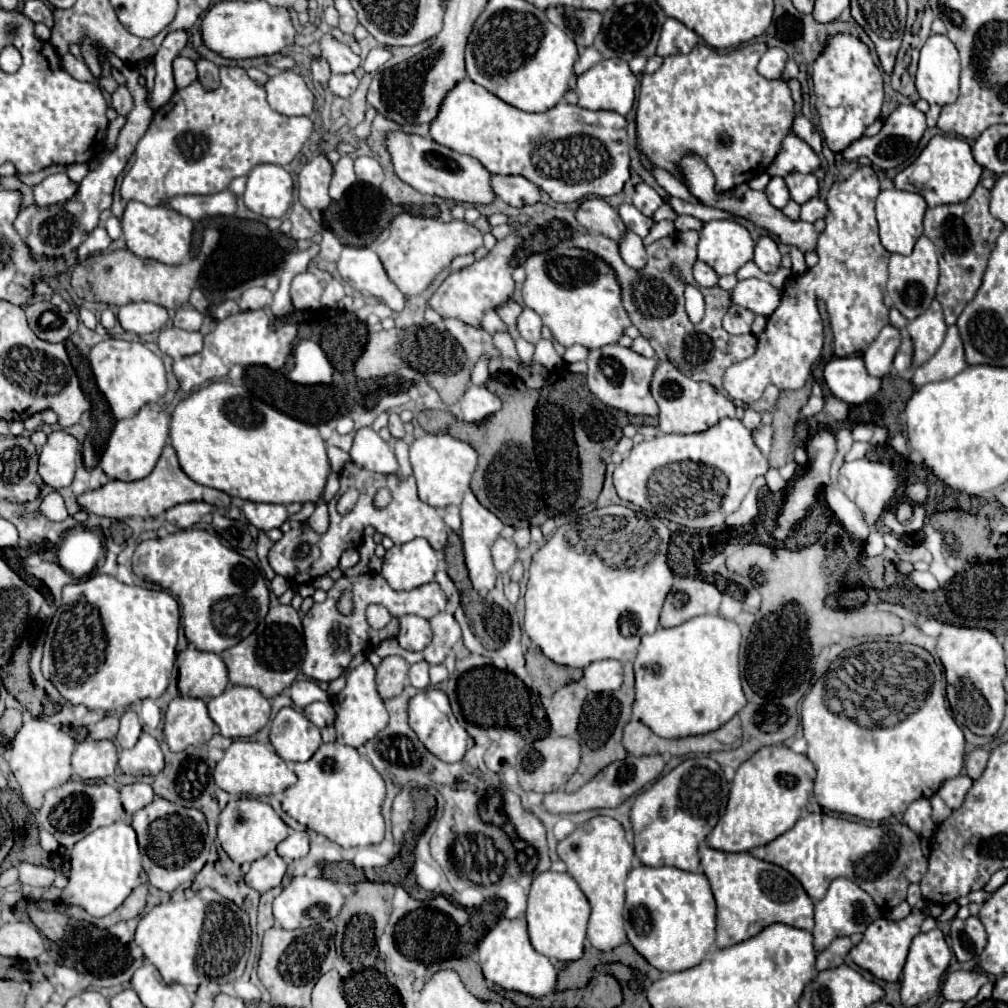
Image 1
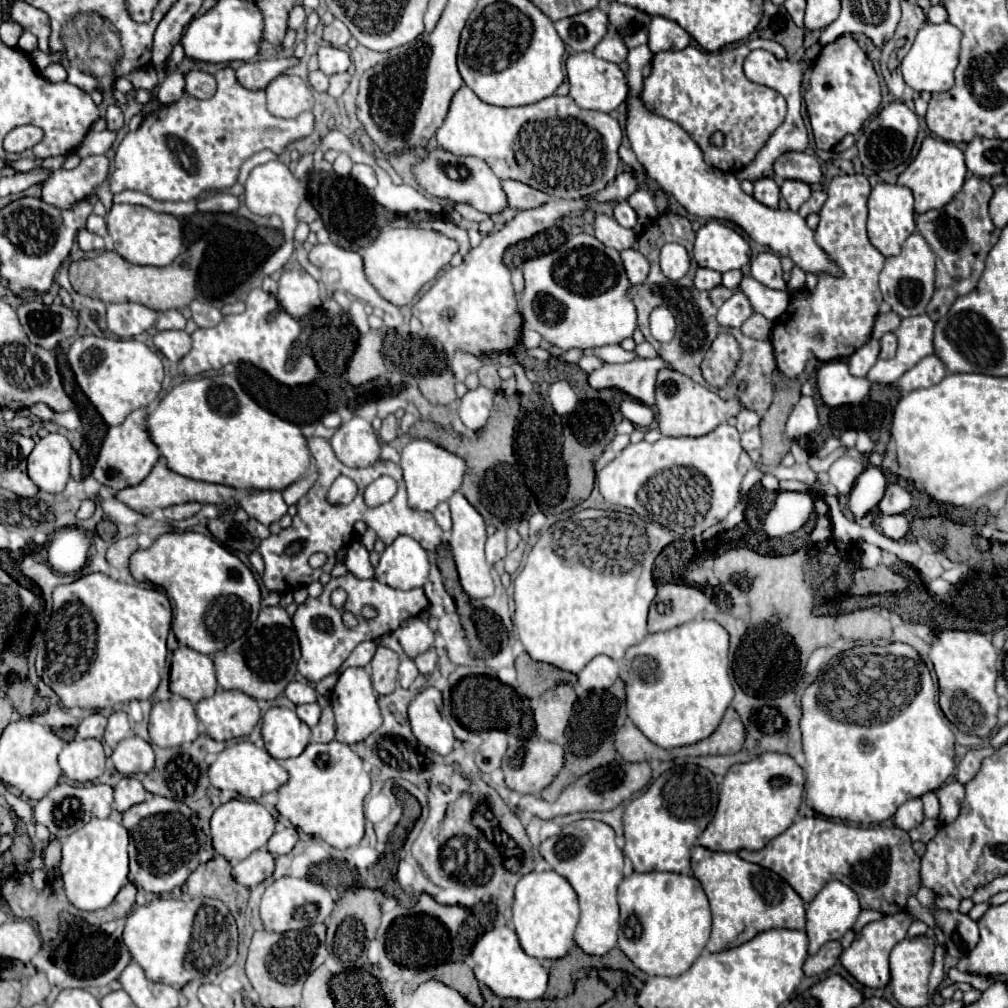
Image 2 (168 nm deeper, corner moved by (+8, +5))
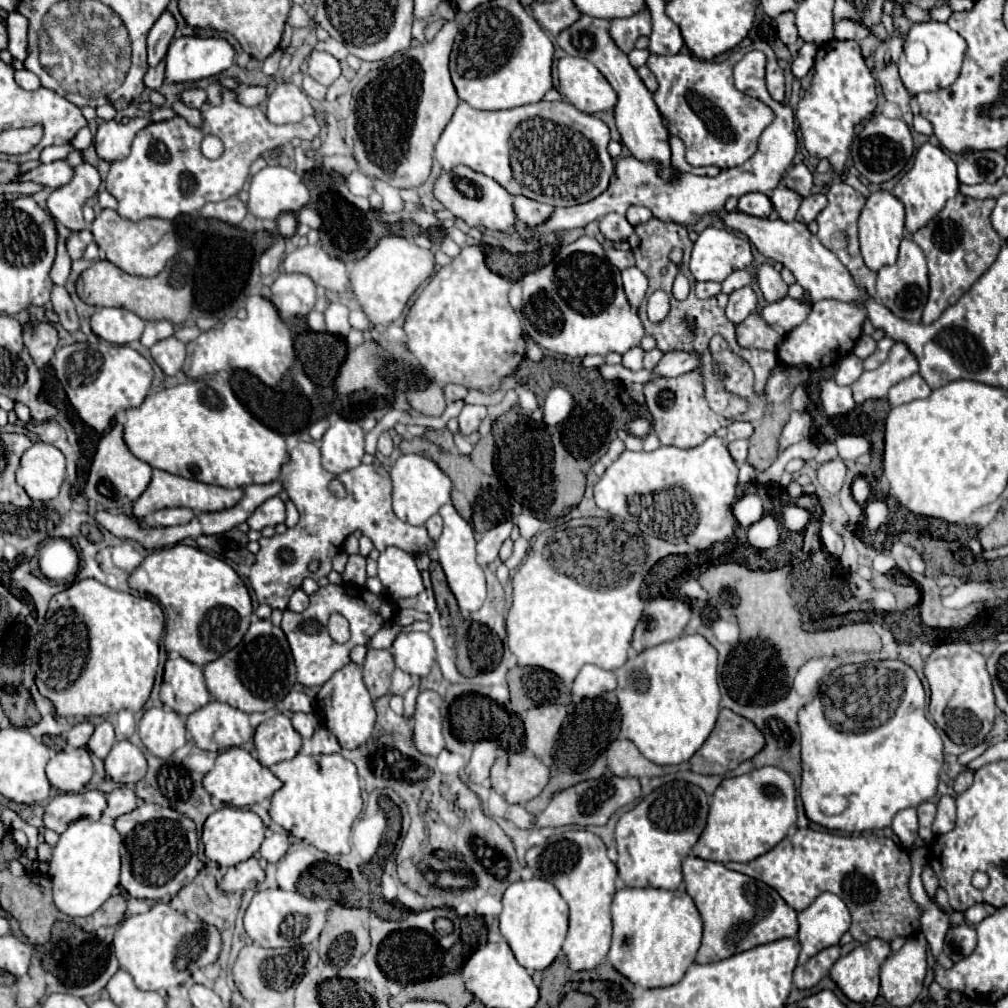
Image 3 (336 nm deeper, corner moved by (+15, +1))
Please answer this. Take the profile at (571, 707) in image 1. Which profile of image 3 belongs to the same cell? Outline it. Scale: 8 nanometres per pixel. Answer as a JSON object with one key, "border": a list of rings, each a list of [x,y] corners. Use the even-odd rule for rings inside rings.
{"border":[[[557,703],[537,705],[525,711],[523,713],[525,747],[531,749],[537,757],[549,755],[565,717],[567,717],[565,705],[557,705]]]}

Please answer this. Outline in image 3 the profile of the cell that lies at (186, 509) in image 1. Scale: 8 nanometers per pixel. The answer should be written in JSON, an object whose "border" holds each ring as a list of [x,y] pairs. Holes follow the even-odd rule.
{"border":[[[161,509],[151,515],[151,521],[159,527],[173,527],[173,525],[183,525],[189,523],[195,517],[191,509]]]}

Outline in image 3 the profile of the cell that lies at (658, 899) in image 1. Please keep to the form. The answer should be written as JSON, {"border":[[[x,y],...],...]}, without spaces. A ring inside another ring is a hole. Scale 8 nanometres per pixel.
{"border":[[[625,887],[615,893],[611,913],[613,943],[607,961],[621,975],[645,989],[667,987],[681,981],[685,971],[695,961],[703,933],[701,915],[683,887],[673,891],[657,887]]]}

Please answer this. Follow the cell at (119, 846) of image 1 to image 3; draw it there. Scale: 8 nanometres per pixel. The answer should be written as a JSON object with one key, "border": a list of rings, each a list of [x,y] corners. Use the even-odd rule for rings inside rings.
{"border":[[[81,817],[69,825],[53,847],[49,877],[53,881],[53,899],[59,911],[69,917],[87,917],[95,913],[119,887],[119,849],[123,841],[113,825]]]}

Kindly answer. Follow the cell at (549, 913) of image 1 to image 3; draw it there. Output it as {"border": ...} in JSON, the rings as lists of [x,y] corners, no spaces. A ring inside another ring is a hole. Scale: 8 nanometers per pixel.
{"border":[[[545,879],[515,881],[503,895],[503,911],[499,915],[501,935],[507,939],[515,959],[529,971],[549,967],[561,951],[567,935],[569,907],[553,883]]]}

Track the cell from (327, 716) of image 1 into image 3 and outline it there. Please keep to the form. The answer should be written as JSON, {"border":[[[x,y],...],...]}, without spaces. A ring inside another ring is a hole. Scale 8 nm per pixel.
{"border":[[[295,713],[291,721],[293,721],[293,727],[297,729],[297,733],[301,737],[311,737],[321,723],[315,713]]]}

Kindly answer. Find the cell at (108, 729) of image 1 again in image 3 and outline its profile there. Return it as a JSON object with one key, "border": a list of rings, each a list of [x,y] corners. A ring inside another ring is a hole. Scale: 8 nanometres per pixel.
{"border":[[[83,721],[83,723],[77,723],[69,733],[67,733],[67,743],[71,747],[87,747],[87,741],[91,739],[95,727],[89,723],[89,721]]]}

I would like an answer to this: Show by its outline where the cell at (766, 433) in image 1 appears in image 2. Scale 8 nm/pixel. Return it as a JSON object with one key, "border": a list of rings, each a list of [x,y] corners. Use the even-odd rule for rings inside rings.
{"border":[[[758,427],[742,433],[742,447],[746,451],[752,451],[752,449],[758,449],[760,447],[760,431],[758,431]]]}

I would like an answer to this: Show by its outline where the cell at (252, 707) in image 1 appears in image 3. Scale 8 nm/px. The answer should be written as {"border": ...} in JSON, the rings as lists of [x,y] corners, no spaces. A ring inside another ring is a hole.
{"border":[[[209,701],[187,717],[187,731],[203,751],[239,747],[253,737],[249,715],[221,701]]]}

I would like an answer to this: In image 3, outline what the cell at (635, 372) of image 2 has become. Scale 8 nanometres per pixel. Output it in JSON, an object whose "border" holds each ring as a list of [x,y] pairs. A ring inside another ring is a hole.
{"border":[[[665,353],[663,359],[653,367],[655,377],[677,377],[693,371],[699,365],[693,353]]]}

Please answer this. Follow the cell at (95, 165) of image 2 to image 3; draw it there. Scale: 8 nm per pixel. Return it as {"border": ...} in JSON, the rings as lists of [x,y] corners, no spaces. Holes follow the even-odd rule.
{"border":[[[81,163],[75,167],[71,183],[55,189],[47,199],[47,209],[55,217],[57,223],[65,225],[69,231],[85,229],[83,221],[83,205],[91,199],[101,185],[99,171],[89,165]]]}

